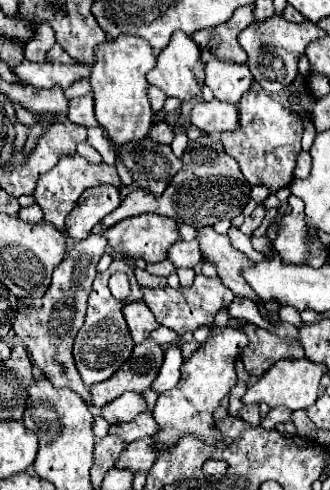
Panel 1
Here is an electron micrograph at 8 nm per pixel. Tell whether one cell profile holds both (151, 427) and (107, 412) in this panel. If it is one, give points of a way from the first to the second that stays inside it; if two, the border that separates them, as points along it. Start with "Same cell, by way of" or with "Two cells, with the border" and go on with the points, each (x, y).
Two cells, with the border (111, 427), (113, 425), (131, 422), (132, 420), (134, 420), (134, 418), (136, 418), (136, 416), (139, 416), (142, 412), (147, 411)

